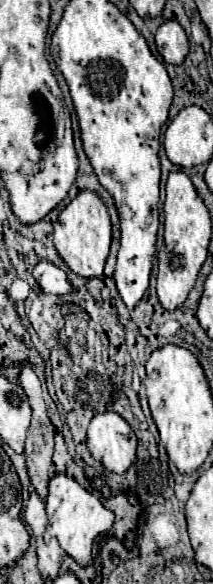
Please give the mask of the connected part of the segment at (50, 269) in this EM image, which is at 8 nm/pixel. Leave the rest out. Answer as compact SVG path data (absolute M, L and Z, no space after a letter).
M39 261L33 269L33 277L35 281L41 285L41 289L45 293L53 293L53 295L69 295L73 293L73 287L67 279L67 273L57 267L55 263L51 261Z

